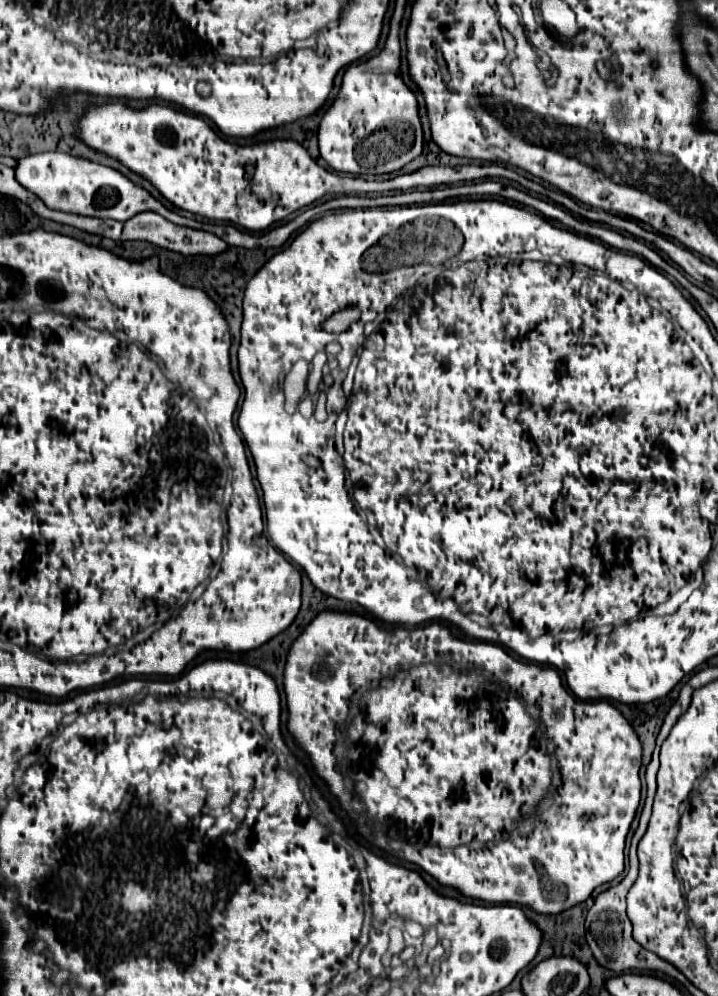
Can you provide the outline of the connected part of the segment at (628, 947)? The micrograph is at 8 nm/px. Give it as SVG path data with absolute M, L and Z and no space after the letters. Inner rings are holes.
M623 880L617 888L609 888L609 890L601 892L597 896L597 900L591 906L591 910L587 912L587 920L585 920L587 944L589 944L597 964L607 968L607 970L621 972L621 974L625 974L629 970L637 970L637 972L651 970L651 972L663 972L663 974L673 978L673 972L679 972L679 970L675 966L671 966L669 962L661 960L657 954L645 950L631 936L631 922L629 922L629 918L625 914L625 896L627 896L631 886L633 884L625 884L625 880ZM617 922L619 922L619 926L617 926Z

